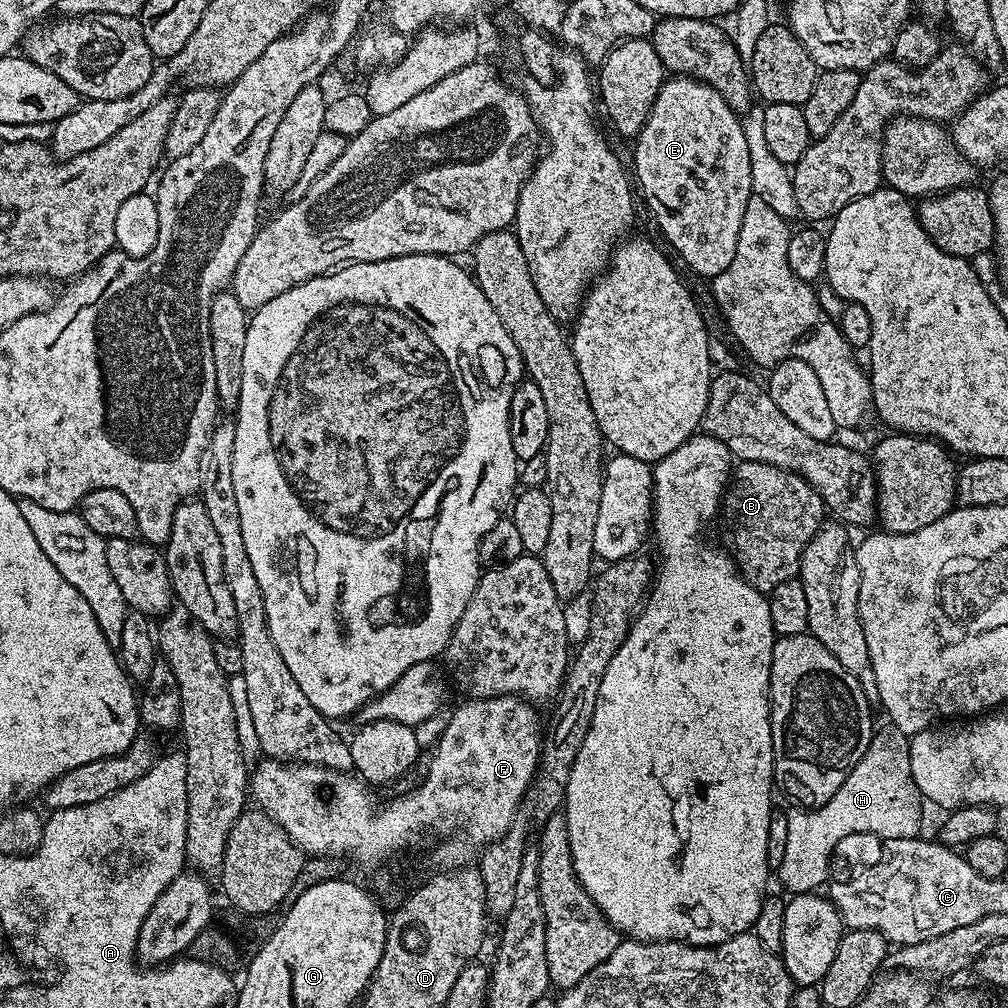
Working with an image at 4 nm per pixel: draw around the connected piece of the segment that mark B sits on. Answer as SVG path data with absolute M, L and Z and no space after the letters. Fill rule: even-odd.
M746 460L735 465L724 490L722 520L723 516L724 528L728 531L727 547L735 559L740 575L750 586L767 594L781 582L799 577L802 556L814 534L818 534L825 523L826 509L823 498L797 472L787 472L778 466Z

